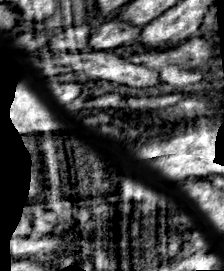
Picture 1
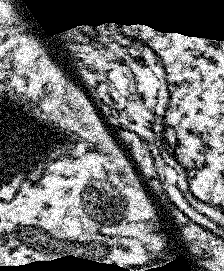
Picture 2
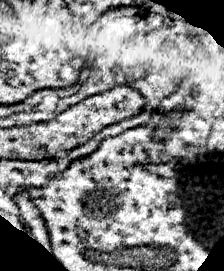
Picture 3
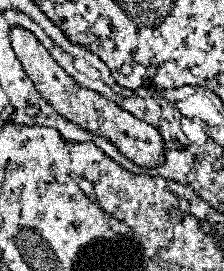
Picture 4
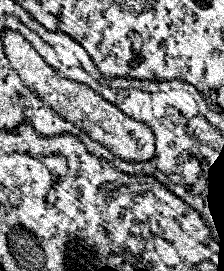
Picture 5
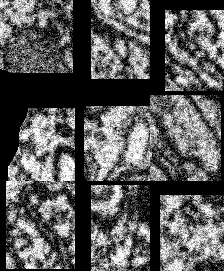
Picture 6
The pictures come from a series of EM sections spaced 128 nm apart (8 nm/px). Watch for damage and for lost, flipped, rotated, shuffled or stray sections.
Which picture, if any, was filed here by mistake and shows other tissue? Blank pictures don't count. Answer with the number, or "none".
1

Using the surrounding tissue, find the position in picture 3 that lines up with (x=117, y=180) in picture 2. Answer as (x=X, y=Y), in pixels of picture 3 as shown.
(x=96, y=176)

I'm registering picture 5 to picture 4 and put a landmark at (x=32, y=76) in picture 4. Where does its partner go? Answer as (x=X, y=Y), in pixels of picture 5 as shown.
(x=14, y=56)

